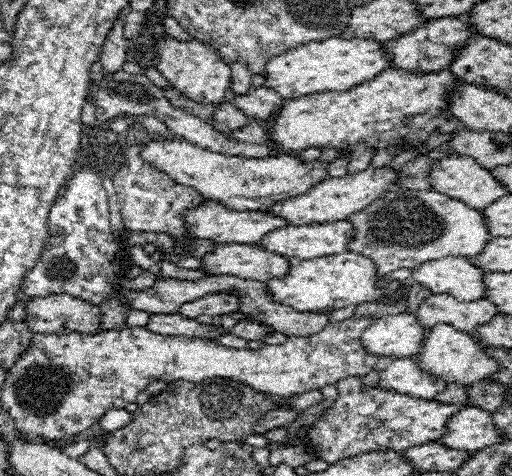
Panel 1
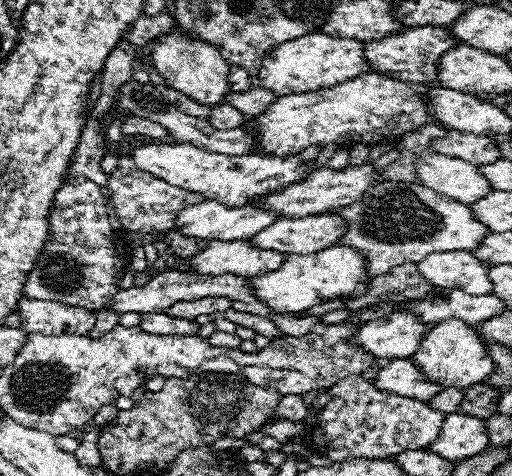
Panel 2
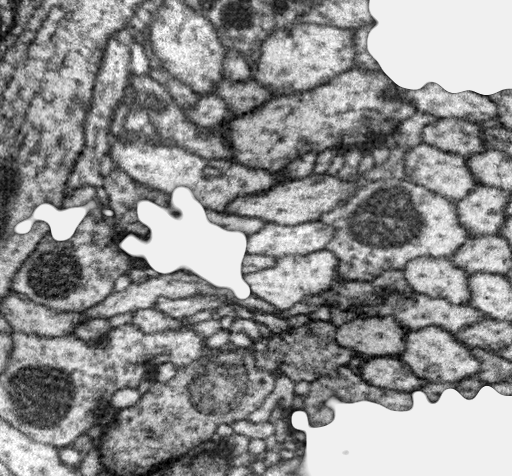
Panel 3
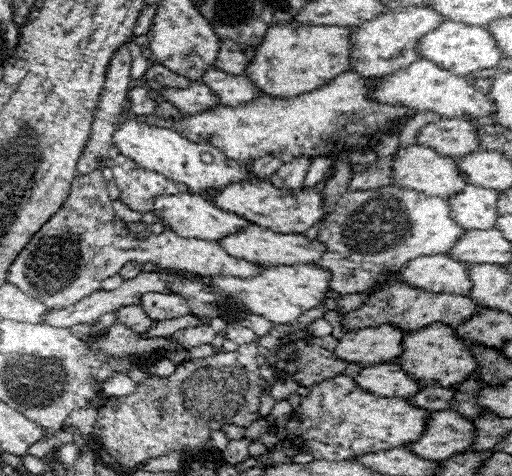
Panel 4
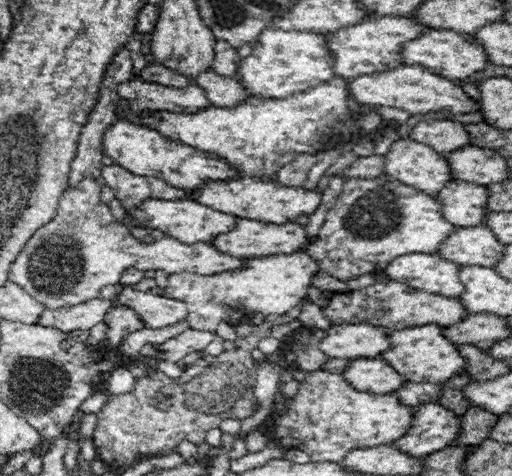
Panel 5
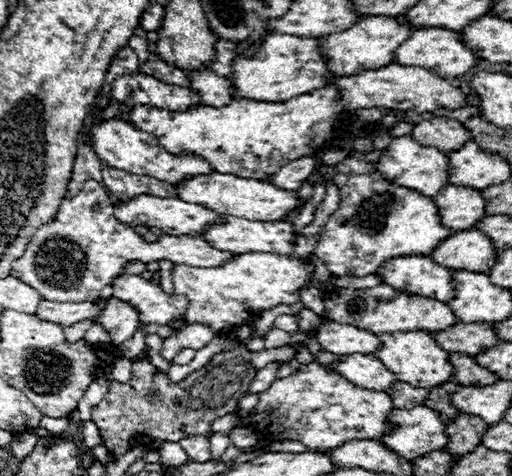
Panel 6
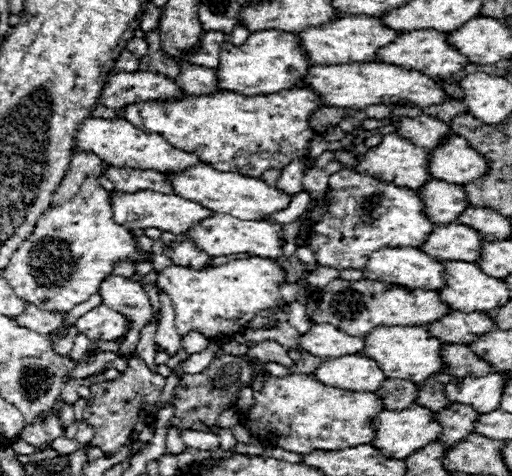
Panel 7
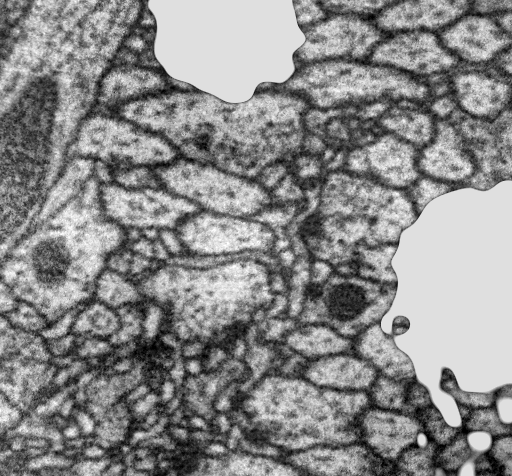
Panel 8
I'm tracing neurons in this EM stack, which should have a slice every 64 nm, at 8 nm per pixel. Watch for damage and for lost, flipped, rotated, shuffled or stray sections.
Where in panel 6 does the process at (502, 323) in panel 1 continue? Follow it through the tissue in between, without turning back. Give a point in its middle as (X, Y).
(466, 338)

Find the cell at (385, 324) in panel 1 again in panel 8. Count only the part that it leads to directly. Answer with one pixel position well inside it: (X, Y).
(313, 341)

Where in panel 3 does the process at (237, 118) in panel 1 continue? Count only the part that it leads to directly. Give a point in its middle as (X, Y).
(211, 112)

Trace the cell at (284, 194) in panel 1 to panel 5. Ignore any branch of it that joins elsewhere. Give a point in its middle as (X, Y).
(140, 151)

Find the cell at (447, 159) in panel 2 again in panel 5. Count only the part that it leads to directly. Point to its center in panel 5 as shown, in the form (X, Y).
(409, 162)

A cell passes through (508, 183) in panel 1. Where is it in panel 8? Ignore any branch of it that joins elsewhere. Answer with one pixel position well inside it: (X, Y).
(446, 159)

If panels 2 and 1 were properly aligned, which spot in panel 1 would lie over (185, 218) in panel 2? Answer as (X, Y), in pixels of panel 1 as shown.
(180, 215)

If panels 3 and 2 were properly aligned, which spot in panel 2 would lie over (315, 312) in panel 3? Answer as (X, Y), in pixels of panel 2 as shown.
(316, 316)

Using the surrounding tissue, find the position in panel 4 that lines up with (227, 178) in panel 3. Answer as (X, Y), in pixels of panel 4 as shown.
(225, 169)

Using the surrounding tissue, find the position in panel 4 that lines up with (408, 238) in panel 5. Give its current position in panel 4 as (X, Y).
(407, 242)

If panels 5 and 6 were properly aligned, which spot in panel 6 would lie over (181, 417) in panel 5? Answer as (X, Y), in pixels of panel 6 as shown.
(176, 421)

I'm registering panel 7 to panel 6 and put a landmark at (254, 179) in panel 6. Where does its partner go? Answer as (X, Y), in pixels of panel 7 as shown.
(259, 177)

